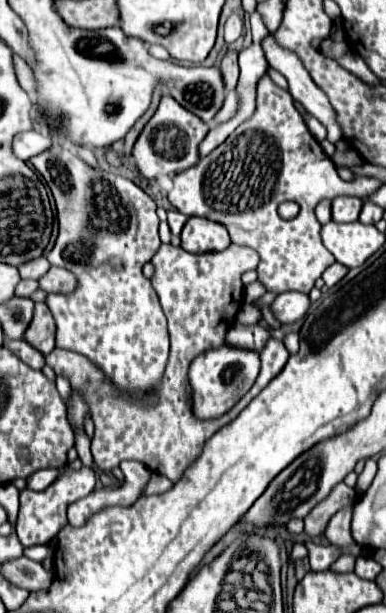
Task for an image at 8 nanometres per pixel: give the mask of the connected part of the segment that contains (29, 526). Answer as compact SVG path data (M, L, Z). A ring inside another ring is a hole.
M89 468L81 470L69 470L61 474L47 490L35 492L35 490L23 490L21 492L21 508L17 518L17 536L23 546L35 546L35 544L47 544L65 524L67 524L67 504L73 500L79 500L81 496L87 496L95 488L95 472Z

